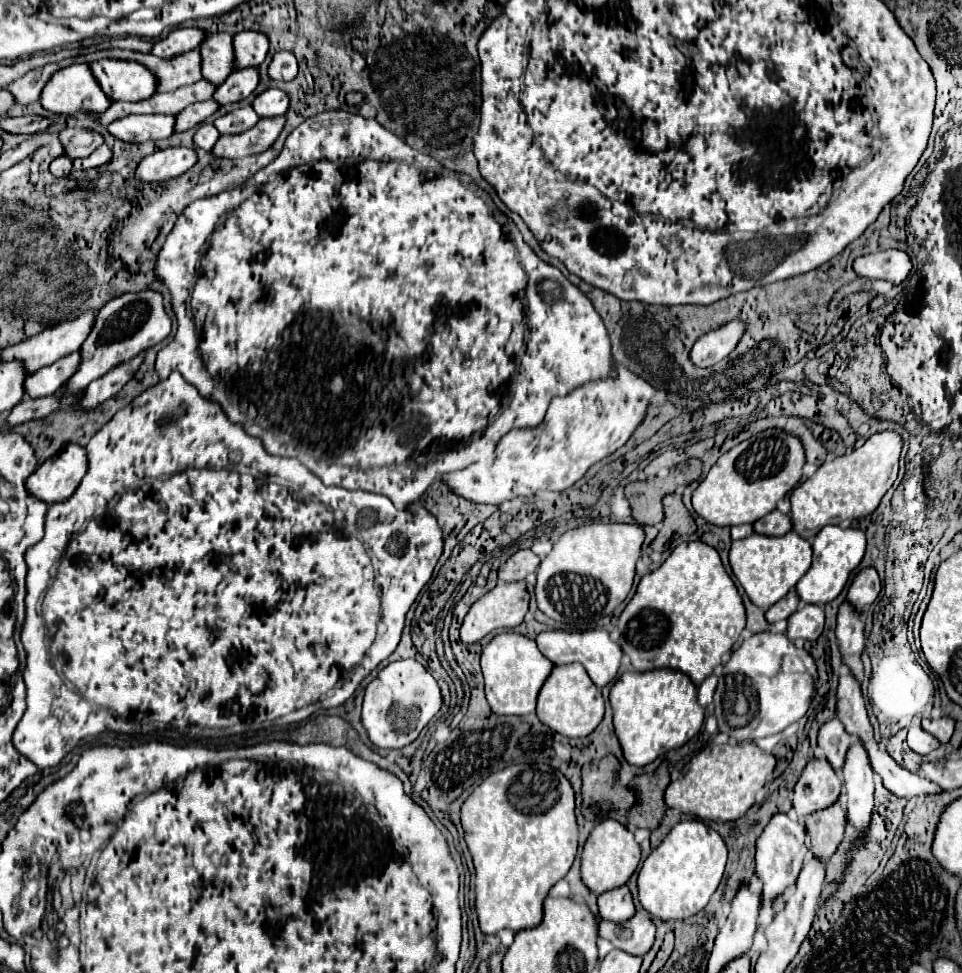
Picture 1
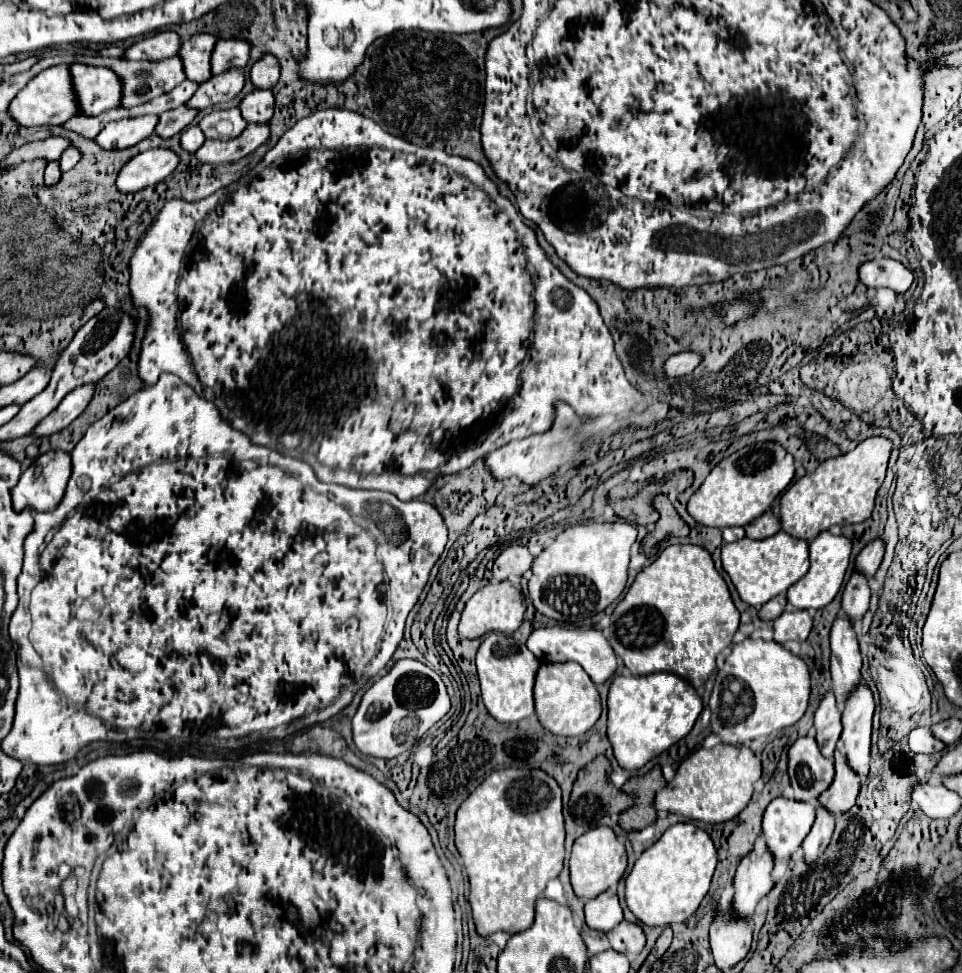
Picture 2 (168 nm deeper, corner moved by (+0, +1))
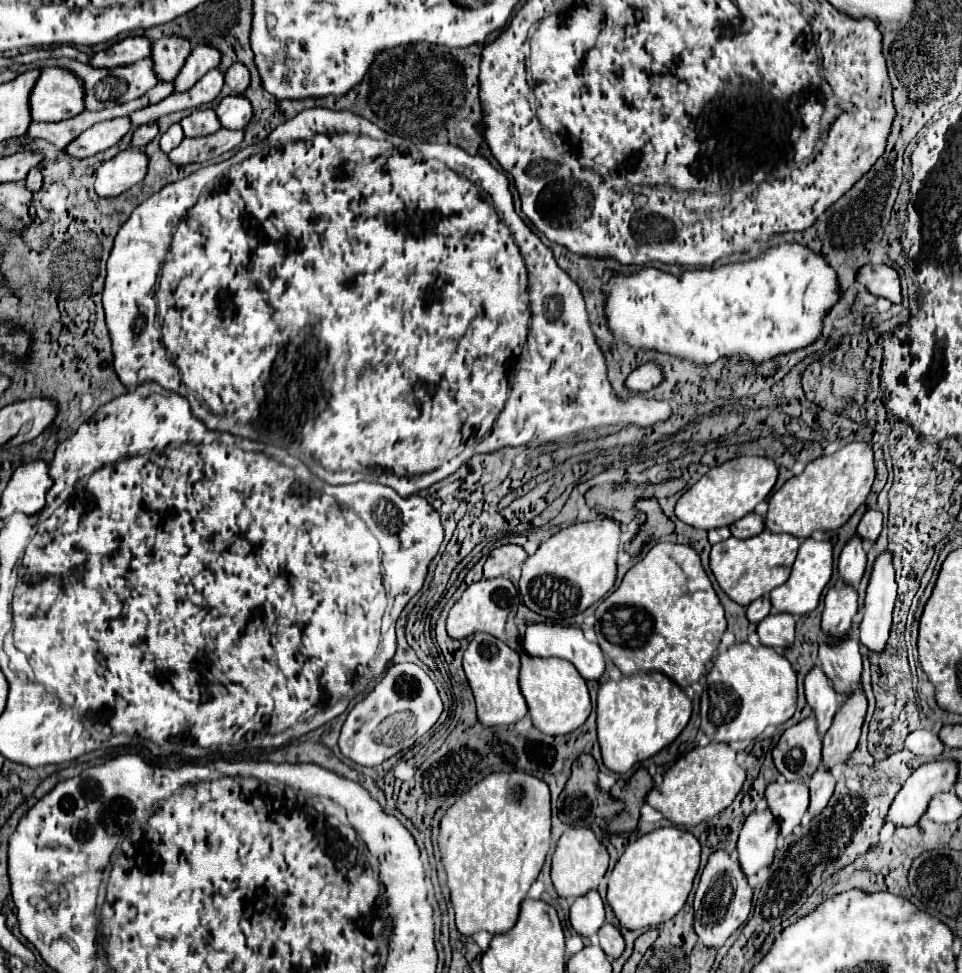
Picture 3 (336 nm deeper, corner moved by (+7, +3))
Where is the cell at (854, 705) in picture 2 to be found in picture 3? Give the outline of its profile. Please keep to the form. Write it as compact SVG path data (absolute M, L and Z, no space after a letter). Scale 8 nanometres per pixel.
M847 637L835 647L827 645L825 639L821 639L819 663L843 699L847 699L861 683L861 651L859 641L853 637Z

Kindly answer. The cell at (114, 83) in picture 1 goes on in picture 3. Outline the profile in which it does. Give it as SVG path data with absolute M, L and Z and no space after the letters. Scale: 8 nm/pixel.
M45 67L41 69L41 77L33 89L33 97L29 99L33 107L33 121L65 121L85 111L85 83L69 69L61 67Z

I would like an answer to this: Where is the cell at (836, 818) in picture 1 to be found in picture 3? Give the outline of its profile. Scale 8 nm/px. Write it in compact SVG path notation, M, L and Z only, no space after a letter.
M861 689L853 693L853 697L849 697L837 711L829 733L823 737L823 765L827 771L833 771L833 767L839 763L847 763L855 751L865 711L867 699Z

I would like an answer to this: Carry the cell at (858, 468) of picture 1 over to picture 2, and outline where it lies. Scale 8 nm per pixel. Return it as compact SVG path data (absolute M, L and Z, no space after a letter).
M870 437L856 445L856 449L826 459L810 475L804 475L794 485L790 485L780 497L780 523L782 531L792 537L812 541L822 531L834 529L841 533L843 525L862 523L872 515L874 497L880 489L892 443L886 437Z

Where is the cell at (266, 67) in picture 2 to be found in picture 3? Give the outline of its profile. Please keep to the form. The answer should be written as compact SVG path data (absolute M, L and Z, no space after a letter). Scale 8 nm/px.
M243 63L231 65L227 69L227 73L225 73L225 83L233 89L233 93L243 95L245 89L249 87L249 83L251 83L251 73L249 73L249 69Z

